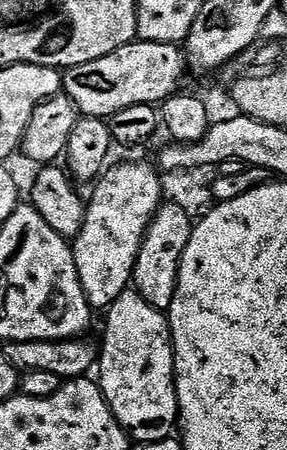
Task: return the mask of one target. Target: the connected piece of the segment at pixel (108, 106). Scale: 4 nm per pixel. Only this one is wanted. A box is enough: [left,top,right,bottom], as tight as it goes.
[63,41,187,117]

